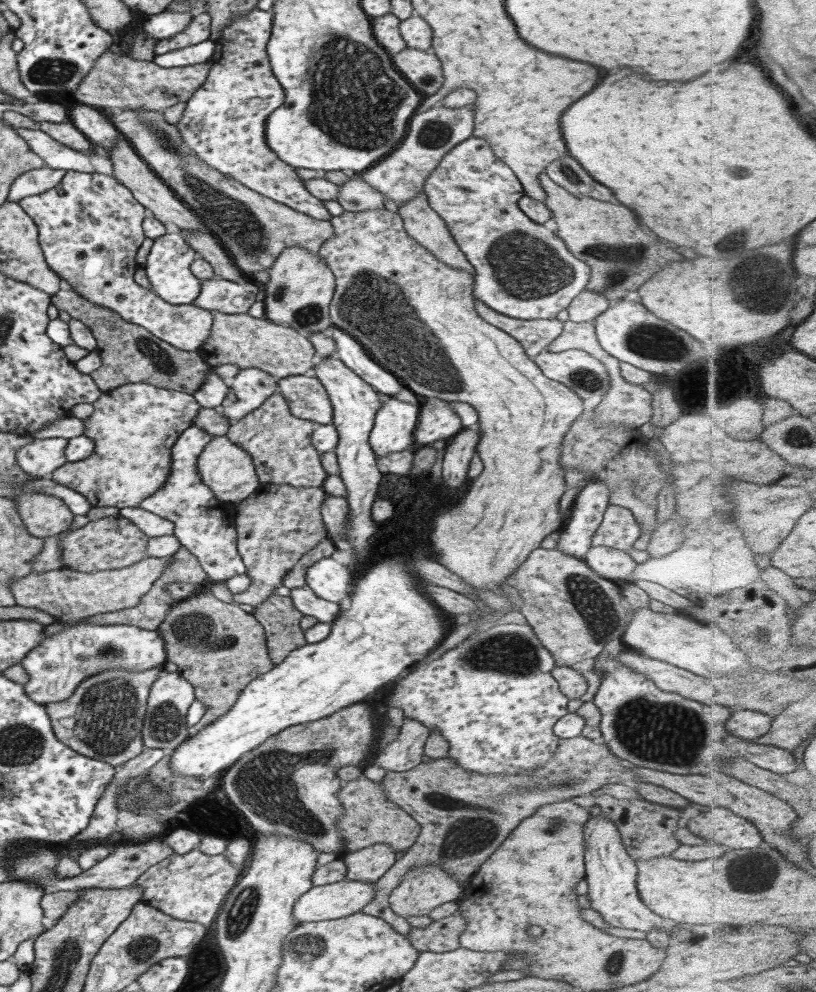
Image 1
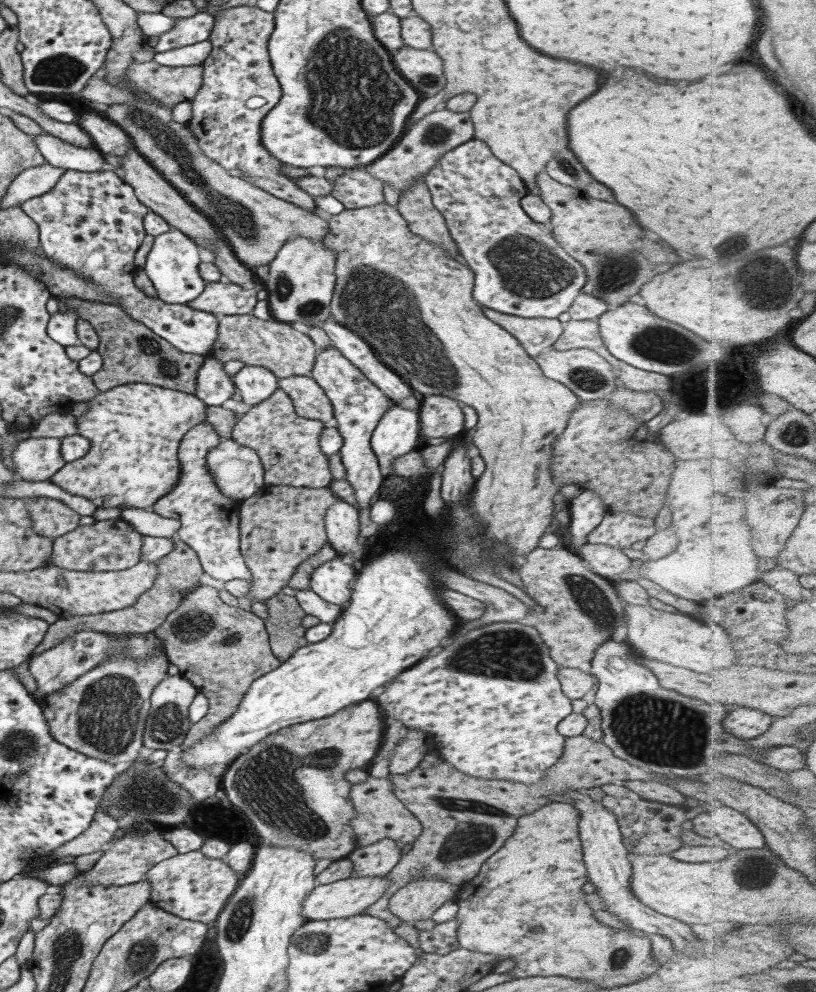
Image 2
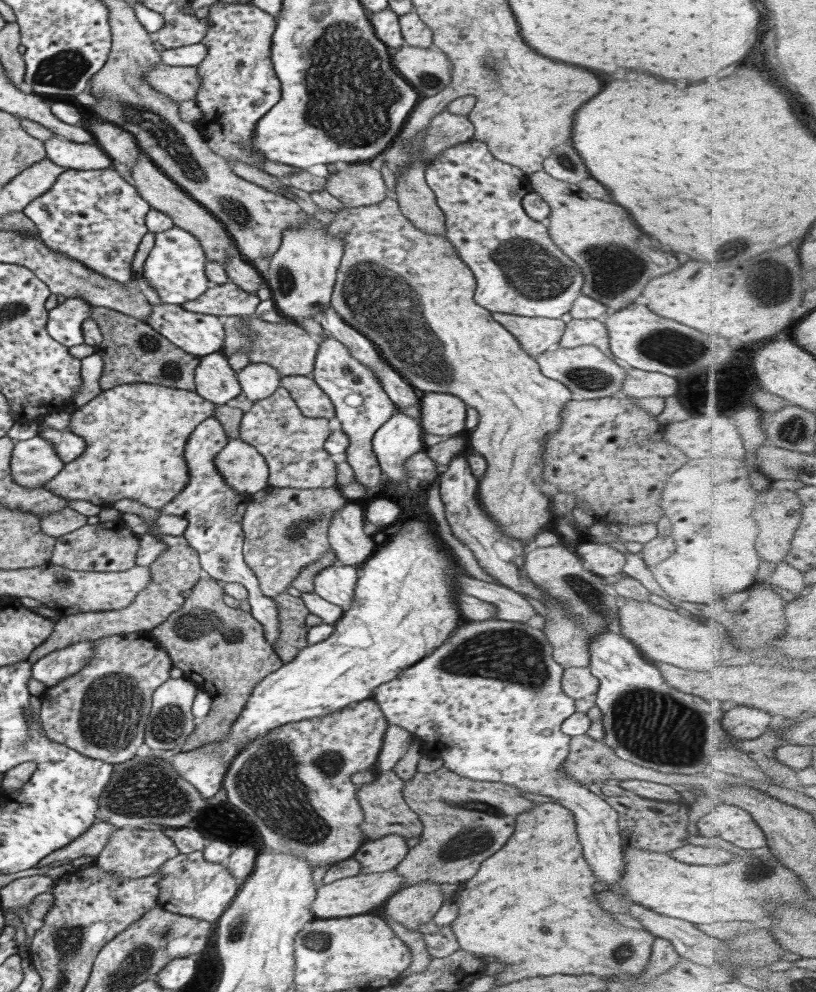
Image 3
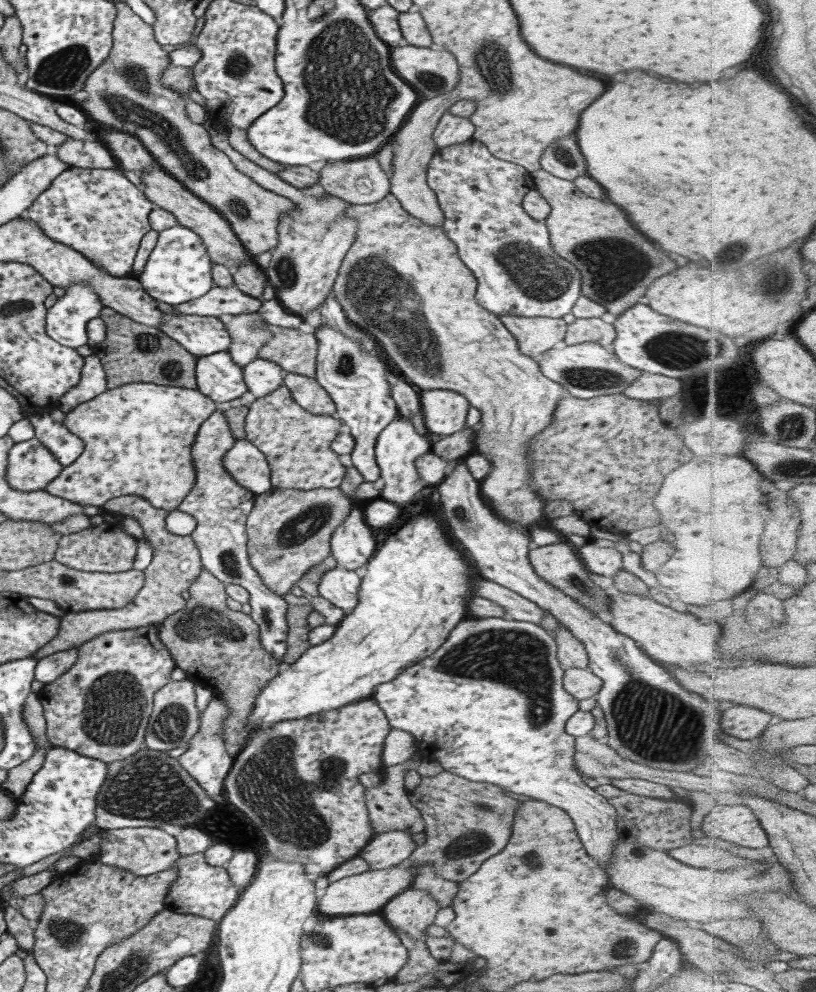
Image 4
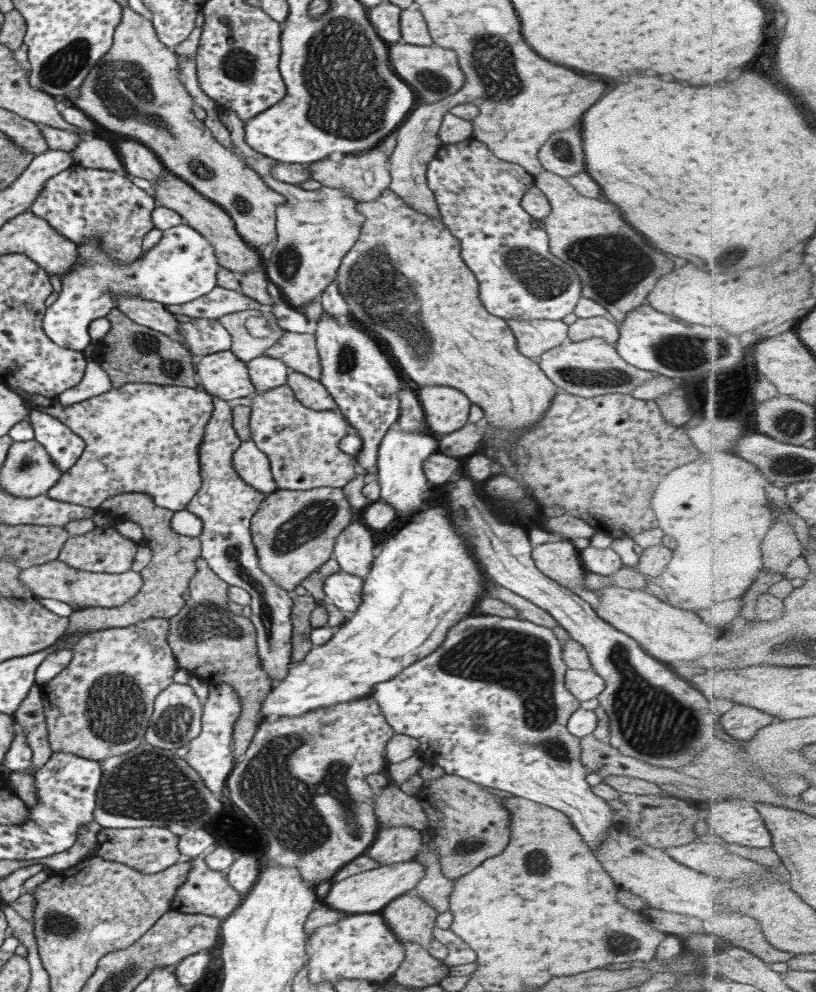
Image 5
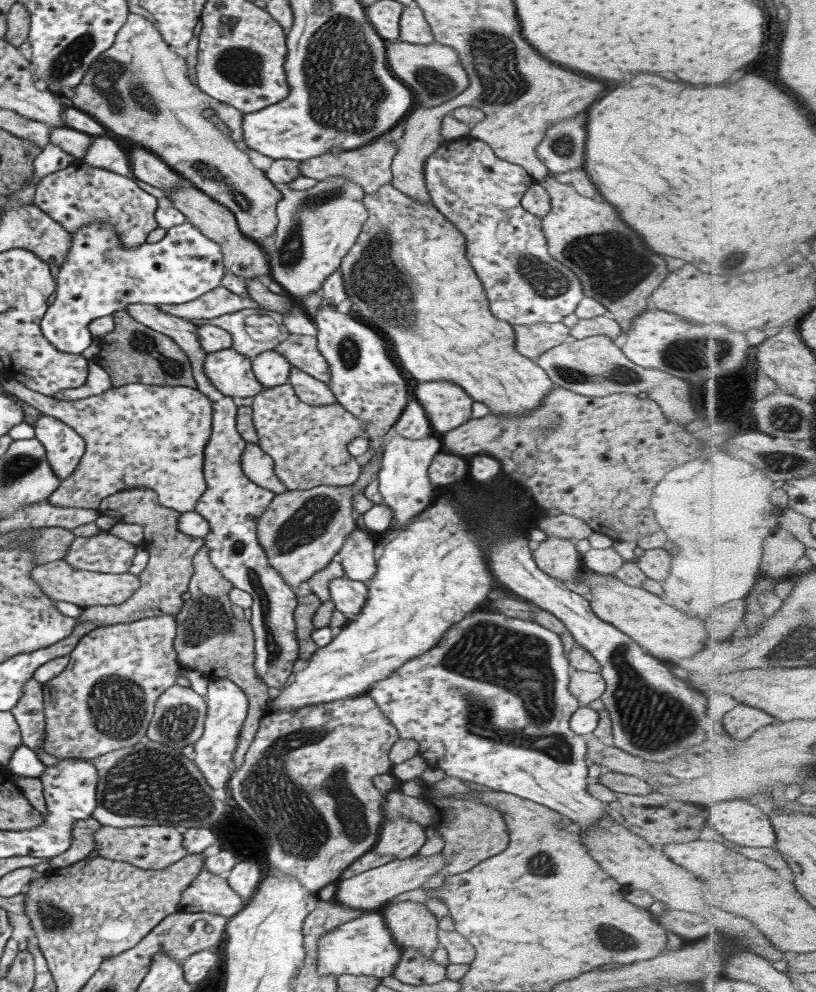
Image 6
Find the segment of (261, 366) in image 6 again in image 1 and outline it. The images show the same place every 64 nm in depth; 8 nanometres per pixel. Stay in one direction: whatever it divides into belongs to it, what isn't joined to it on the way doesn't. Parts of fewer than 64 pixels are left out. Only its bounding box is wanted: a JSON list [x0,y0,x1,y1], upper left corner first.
[220,368,278,422]

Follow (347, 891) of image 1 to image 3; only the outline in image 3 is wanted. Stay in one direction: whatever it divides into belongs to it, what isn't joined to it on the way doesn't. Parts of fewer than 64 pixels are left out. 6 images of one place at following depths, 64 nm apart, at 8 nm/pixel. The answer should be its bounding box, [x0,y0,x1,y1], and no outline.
[311,869,402,919]

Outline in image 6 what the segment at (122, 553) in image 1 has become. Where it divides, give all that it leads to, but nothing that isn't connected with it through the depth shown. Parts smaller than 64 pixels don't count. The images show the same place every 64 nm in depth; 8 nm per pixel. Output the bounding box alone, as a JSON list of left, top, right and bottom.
[64,531,137,574]

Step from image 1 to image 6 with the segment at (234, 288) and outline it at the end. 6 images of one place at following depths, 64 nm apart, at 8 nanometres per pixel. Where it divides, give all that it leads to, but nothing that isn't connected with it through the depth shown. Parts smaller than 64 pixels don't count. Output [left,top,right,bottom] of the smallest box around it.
[157,285,260,320]

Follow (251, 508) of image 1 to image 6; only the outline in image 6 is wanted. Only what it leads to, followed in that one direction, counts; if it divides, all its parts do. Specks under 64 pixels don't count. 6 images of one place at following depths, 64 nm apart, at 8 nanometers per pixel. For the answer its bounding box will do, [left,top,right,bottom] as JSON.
[257,445,385,590]

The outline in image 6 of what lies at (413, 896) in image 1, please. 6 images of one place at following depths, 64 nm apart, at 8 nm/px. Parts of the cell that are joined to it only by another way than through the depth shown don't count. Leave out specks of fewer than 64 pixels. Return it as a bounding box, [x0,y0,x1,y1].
[383,900,440,957]

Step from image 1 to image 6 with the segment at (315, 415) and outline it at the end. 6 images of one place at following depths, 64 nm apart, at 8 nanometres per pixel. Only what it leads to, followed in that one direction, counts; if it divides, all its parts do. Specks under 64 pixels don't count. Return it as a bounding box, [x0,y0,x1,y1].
[288,367,337,406]

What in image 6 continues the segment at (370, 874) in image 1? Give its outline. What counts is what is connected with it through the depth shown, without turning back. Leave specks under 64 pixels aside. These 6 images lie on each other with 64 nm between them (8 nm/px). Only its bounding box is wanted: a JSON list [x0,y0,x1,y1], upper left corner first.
[373,817,426,860]

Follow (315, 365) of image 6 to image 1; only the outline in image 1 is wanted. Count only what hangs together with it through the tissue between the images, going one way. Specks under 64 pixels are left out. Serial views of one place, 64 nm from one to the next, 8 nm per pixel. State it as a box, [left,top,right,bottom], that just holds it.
[198,311,315,380]

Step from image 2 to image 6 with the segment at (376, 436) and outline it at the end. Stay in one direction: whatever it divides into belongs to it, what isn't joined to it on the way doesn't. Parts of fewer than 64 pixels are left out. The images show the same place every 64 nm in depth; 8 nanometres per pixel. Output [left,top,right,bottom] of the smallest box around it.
[377,436,441,528]

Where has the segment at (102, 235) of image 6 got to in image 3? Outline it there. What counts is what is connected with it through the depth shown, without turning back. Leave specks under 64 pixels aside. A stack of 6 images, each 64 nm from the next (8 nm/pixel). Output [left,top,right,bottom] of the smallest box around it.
[47,225,211,348]

